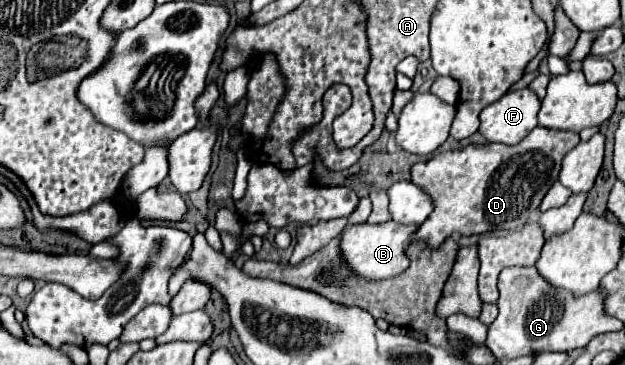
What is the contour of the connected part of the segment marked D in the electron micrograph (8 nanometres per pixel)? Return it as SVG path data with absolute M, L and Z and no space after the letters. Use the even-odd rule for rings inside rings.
M536 126L520 144L514 144L514 146L468 144L462 150L444 152L430 160L418 162L416 166L412 166L412 182L422 190L426 190L426 194L434 202L434 210L430 212L426 222L418 226L418 230L412 236L412 242L426 242L426 246L438 248L454 232L460 236L474 236L474 234L486 234L494 230L522 230L522 226L538 210L542 198L546 196L546 190L550 190L554 180L558 178L564 156L578 142L580 138L574 132L560 132L560 130L548 130L548 128Z

